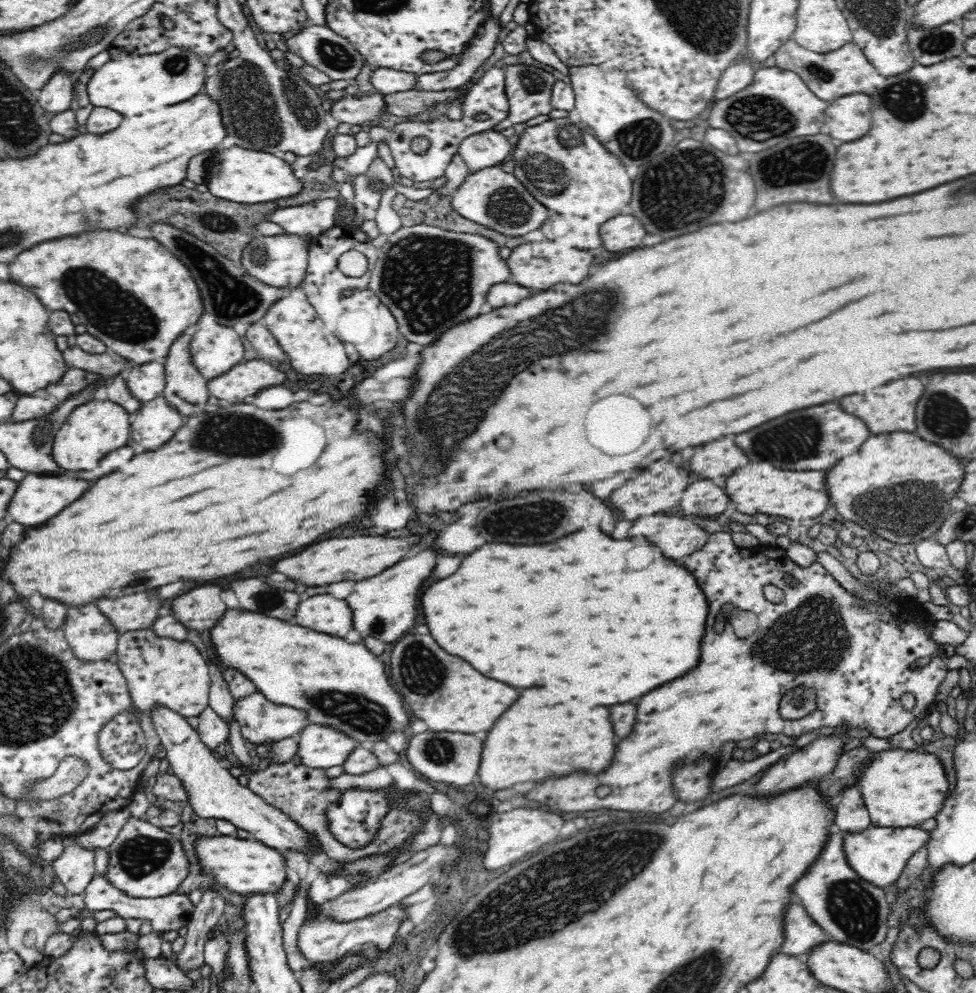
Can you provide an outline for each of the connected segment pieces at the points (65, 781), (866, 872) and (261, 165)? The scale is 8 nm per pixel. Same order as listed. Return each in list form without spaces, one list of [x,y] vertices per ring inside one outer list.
[[[68,756],[63,759],[53,776],[33,786],[29,798],[50,800],[72,793],[84,782],[89,770],[86,761],[78,757]]]
[[[866,826],[860,832],[854,834],[844,834],[844,855],[852,871],[856,873],[859,879],[866,880],[872,885],[880,888],[886,888],[892,885],[902,874],[902,870],[908,862],[908,858],[922,848],[930,840],[930,832],[922,830],[920,827],[881,827]]]
[[[241,146],[217,147],[208,154],[206,172],[205,184],[208,192],[230,202],[242,204],[272,202],[278,198],[295,196],[302,190],[298,174],[292,172],[290,165],[280,159],[275,152],[267,153]]]

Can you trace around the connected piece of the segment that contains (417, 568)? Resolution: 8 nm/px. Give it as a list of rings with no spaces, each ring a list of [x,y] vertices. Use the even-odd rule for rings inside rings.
[[[422,550],[414,558],[400,560],[396,566],[390,566],[374,578],[356,581],[352,593],[345,601],[352,609],[352,629],[358,632],[360,642],[369,636],[382,642],[394,642],[414,626],[418,618],[420,590],[432,574],[436,554],[436,550]]]

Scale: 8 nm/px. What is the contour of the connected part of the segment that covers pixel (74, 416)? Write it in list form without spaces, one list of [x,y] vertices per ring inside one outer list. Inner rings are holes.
[[[92,398],[89,403],[72,411],[54,436],[52,459],[58,467],[74,470],[74,473],[92,468],[100,458],[104,458],[112,450],[126,446],[130,435],[129,415],[122,406],[114,402],[95,402]]]

